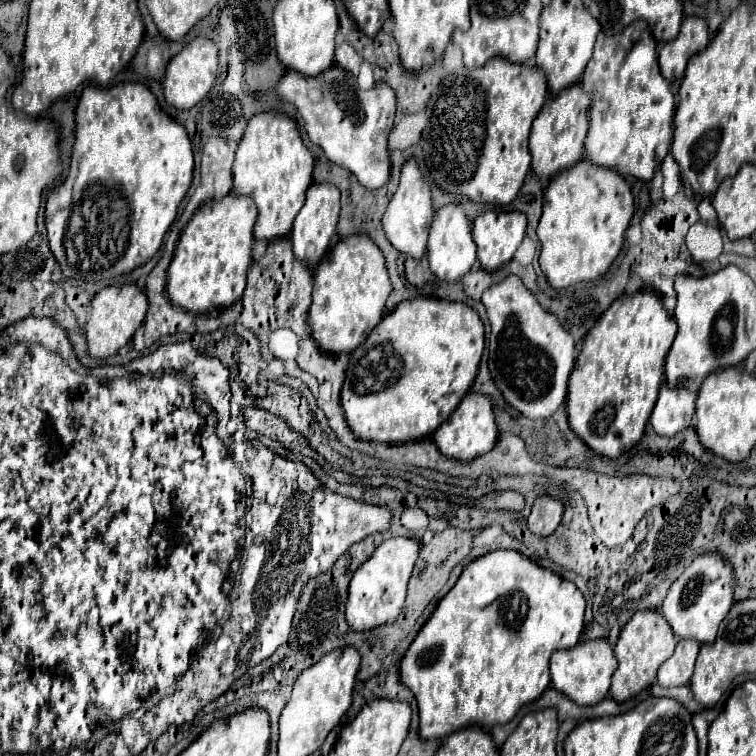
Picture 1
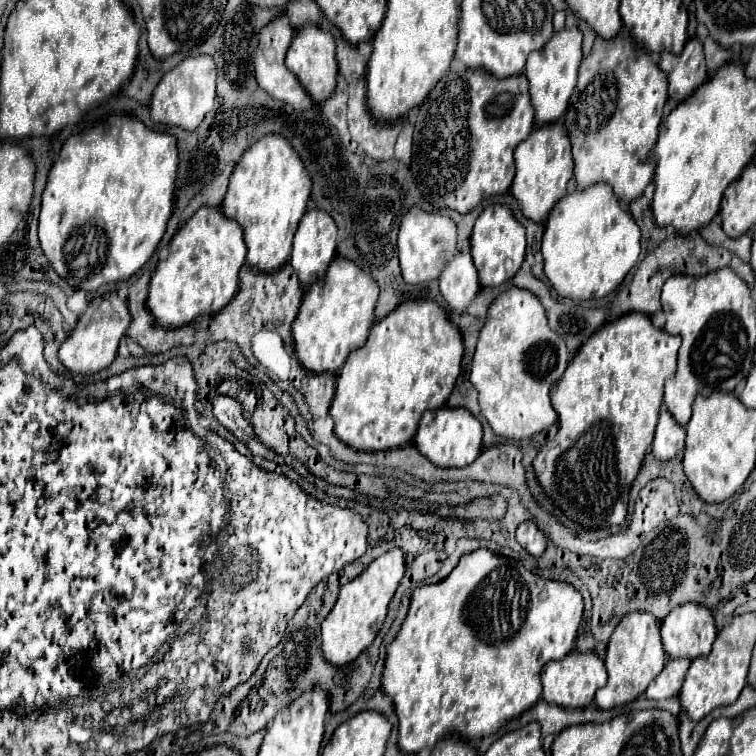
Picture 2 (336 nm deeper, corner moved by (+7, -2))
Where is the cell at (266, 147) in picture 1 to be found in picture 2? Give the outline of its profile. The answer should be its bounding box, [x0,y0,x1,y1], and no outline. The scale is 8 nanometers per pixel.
[222,134,310,272]

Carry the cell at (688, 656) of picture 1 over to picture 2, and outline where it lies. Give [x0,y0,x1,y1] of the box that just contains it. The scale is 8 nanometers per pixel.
[646,658,690,700]

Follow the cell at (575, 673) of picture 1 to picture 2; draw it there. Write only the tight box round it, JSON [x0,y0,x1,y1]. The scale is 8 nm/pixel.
[542,650,606,708]

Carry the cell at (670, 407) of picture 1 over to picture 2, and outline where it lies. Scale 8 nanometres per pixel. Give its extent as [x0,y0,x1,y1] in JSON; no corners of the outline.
[652,408,686,462]

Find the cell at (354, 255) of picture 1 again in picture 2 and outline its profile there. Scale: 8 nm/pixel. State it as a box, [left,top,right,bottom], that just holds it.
[292,258,378,374]

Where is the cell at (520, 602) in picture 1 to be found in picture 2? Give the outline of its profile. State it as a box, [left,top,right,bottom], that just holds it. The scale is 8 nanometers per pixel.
[382,548,582,754]

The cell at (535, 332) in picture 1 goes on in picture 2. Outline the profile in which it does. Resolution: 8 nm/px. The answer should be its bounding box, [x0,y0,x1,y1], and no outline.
[470,288,570,440]

